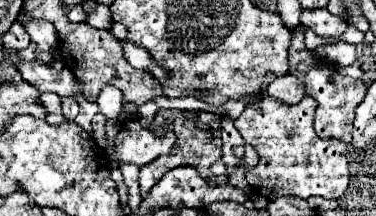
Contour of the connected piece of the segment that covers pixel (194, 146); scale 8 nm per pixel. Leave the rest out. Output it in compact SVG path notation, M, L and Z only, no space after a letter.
M158 110L152 122L154 134L162 134L162 126L166 126L166 122L170 122L170 126L174 126L176 132L176 144L174 150L170 150L170 154L156 158L154 162L146 164L140 168L140 190L142 196L146 196L150 192L150 188L172 168L178 166L194 166L198 168L198 172L202 178L208 181L211 186L218 184L213 179L213 174L210 172L210 166L222 158L222 128L220 128L220 116L206 112L206 110Z

